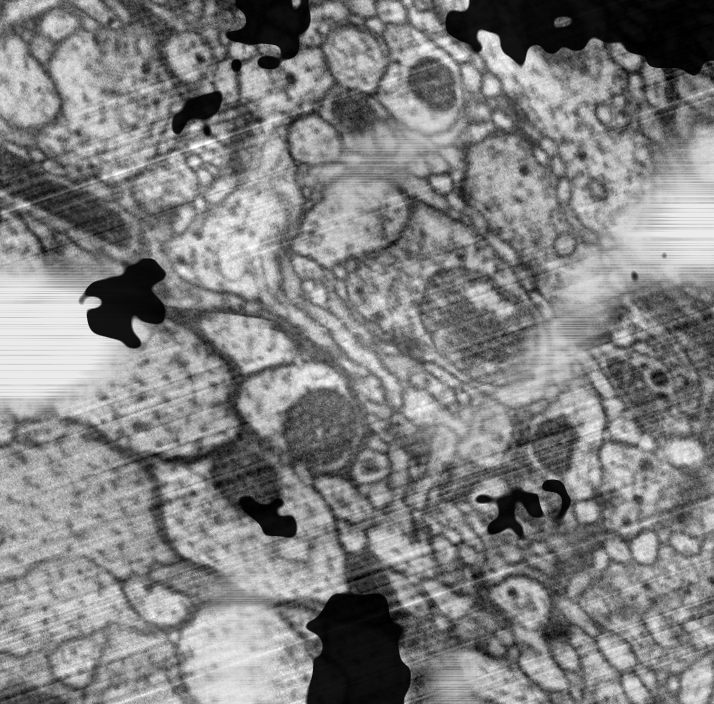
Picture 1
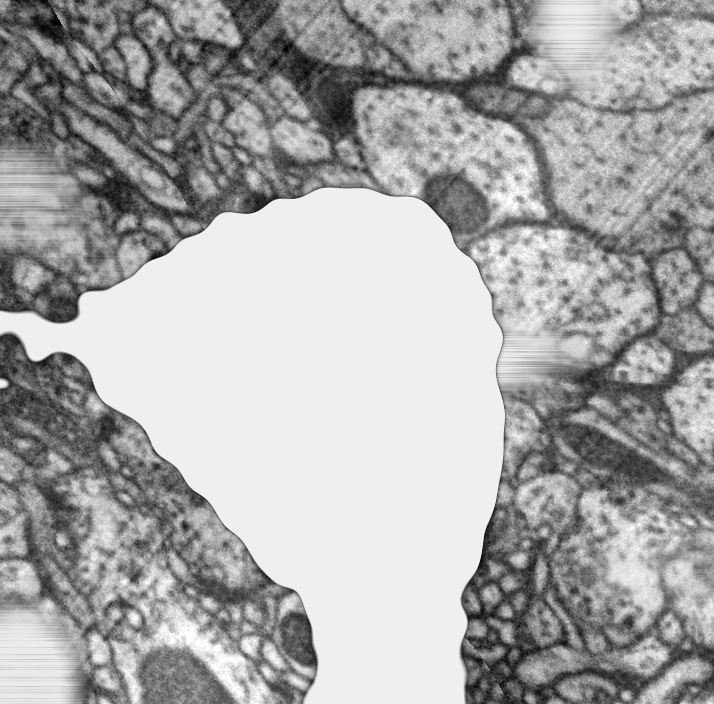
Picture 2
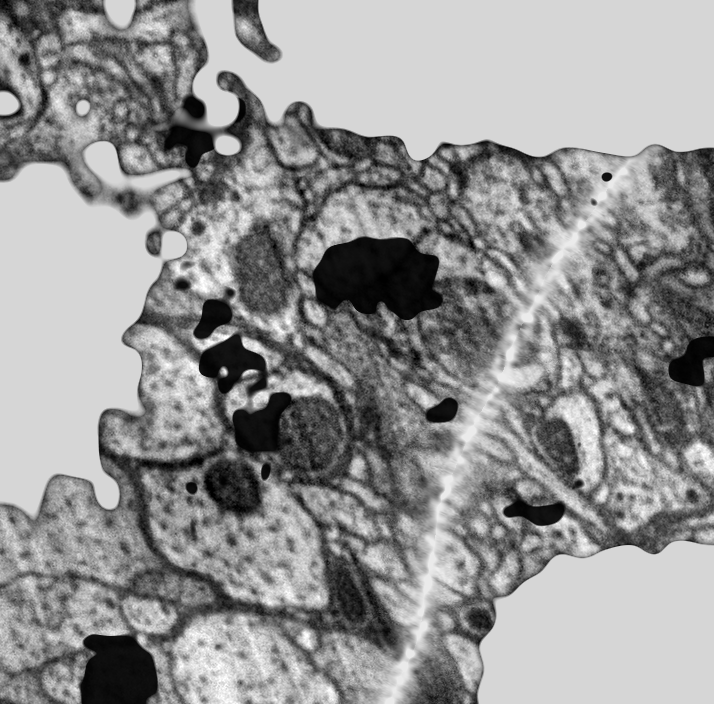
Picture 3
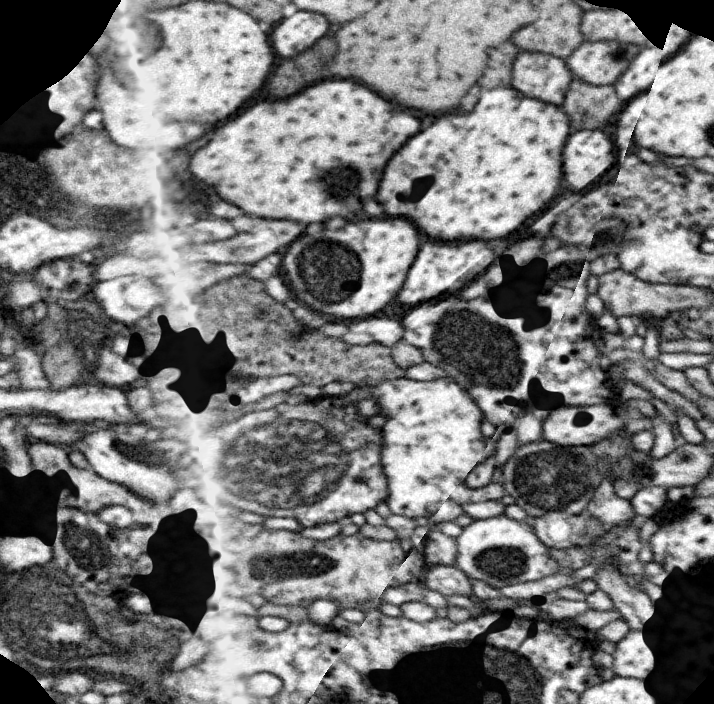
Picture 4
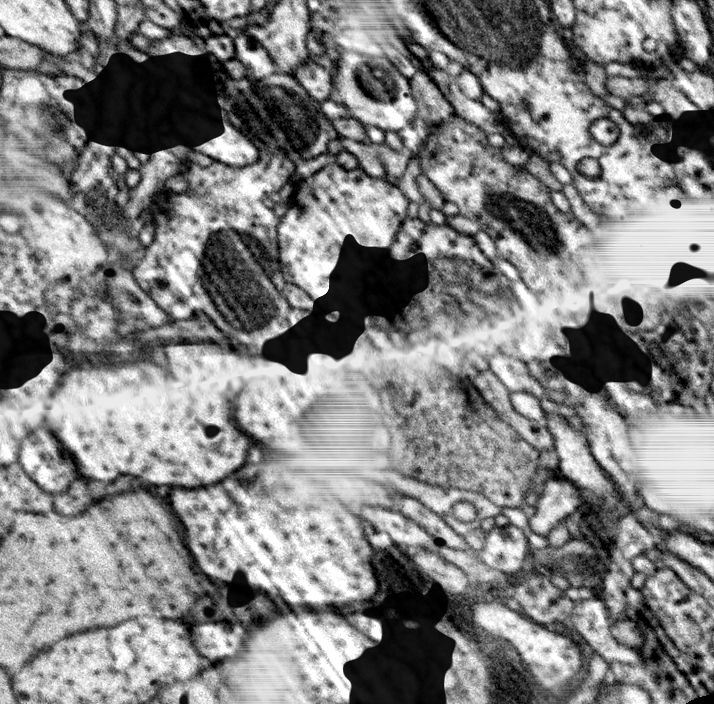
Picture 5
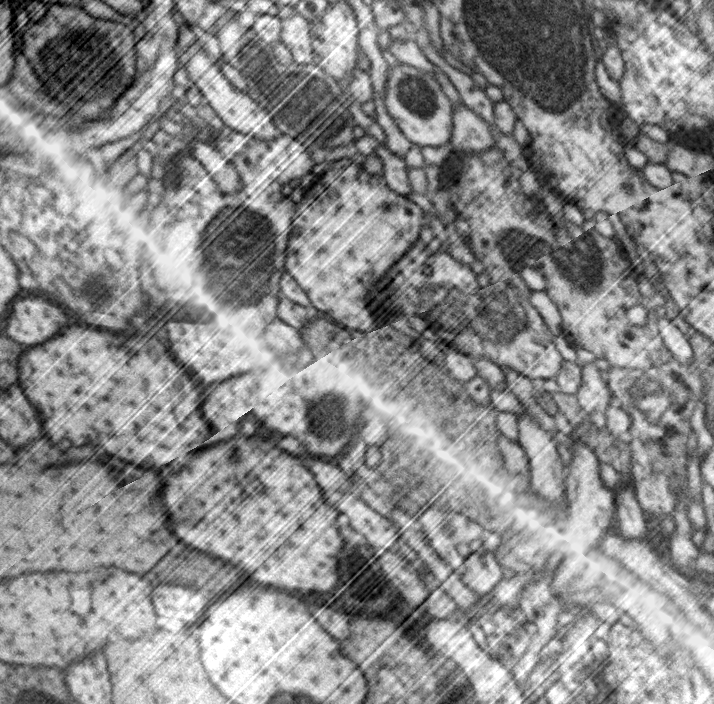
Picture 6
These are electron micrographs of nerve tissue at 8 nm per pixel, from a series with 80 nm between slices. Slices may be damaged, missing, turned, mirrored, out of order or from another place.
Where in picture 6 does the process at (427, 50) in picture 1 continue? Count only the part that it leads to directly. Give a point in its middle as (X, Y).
(418, 108)

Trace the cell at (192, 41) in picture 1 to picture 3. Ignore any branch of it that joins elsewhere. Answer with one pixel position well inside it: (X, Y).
(156, 61)

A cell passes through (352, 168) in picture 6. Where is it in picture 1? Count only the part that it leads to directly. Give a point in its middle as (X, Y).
(361, 215)

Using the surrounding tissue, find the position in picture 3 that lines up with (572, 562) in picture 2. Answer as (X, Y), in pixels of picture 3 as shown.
(137, 126)

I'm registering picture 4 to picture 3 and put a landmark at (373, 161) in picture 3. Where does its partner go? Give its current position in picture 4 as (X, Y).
(497, 477)

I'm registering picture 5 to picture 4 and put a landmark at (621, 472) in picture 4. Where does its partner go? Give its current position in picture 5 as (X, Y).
(223, 84)

